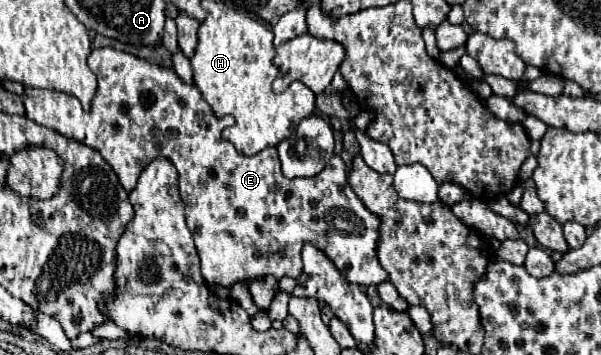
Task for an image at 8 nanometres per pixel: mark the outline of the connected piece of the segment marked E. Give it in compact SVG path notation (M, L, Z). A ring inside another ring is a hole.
M111 46L93 48L89 54L89 64L99 82L89 112L83 112L75 96L59 90L39 90L25 86L25 92L21 94L25 116L41 126L57 130L67 138L75 138L99 150L111 164L111 168L119 176L121 186L127 192L135 190L135 182L139 180L139 174L143 172L147 162L153 162L155 158L171 160L179 172L177 182L181 202L185 206L187 226L195 238L195 246L201 258L201 274L207 284L229 288L235 282L269 274L275 278L299 278L301 248L307 242L323 250L349 282L369 286L387 280L387 272L381 268L375 252L379 218L363 206L363 202L347 184L345 164L337 154L317 176L289 180L281 172L281 162L275 146L269 146L255 156L241 156L231 142L223 140L221 130L227 126L227 120L217 120L209 104L201 98L199 90L191 84L185 84L175 74L175 70L151 64L149 60L115 50Z

